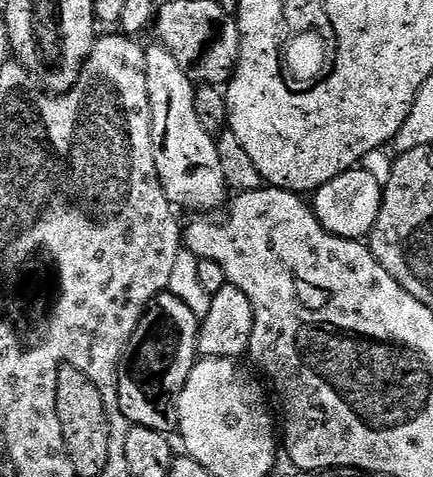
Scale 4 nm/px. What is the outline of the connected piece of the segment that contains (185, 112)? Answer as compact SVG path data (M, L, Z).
M148 45L146 51L145 84L149 88L153 160L157 164L161 188L171 205L180 211L222 211L229 198L227 181L225 172L221 172L215 138L205 132L205 128L201 128L197 111L193 108L196 83L192 82L191 77L177 64L177 60L173 60L173 56L164 46Z

